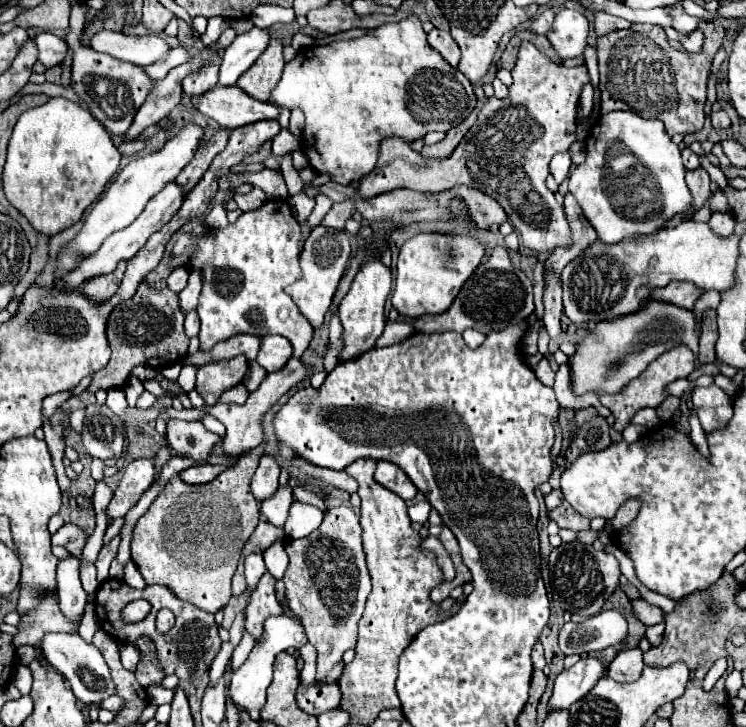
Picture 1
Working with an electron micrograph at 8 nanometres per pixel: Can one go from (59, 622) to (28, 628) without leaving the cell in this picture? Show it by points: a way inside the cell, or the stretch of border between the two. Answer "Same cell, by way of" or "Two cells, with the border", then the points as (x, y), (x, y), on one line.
Same cell, by way of (42, 624)

